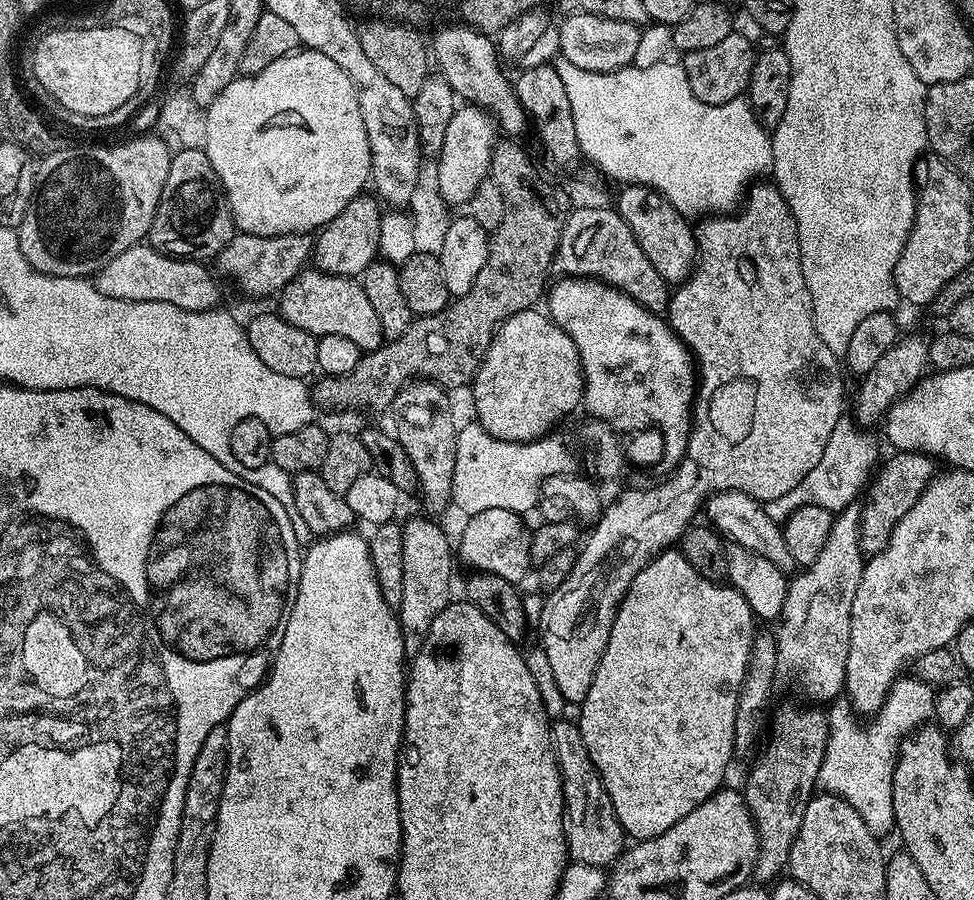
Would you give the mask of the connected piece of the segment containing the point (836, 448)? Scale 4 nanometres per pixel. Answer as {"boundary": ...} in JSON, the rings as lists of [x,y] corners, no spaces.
{"boundary":[[[841,418],[836,423],[822,450],[822,458],[818,458],[818,465],[814,466],[806,474],[806,477],[802,478],[797,486],[794,486],[793,490],[788,491],[781,498],[772,499],[765,503],[768,517],[774,521],[782,522],[794,509],[812,504],[822,506],[835,514],[849,507],[855,501],[852,499],[855,498],[859,490],[861,493],[862,487],[869,477],[868,467],[872,463],[874,463],[873,465],[877,463],[876,440],[868,433],[871,431],[865,430],[853,423],[851,419],[849,420]]]}

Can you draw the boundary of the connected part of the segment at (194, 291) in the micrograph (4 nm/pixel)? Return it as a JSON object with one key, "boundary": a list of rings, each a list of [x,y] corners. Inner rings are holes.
{"boundary":[[[141,242],[122,250],[122,254],[110,258],[108,264],[103,264],[99,272],[95,273],[94,283],[99,292],[110,298],[134,302],[170,302],[187,312],[204,312],[221,303],[221,281],[209,268],[187,258],[165,256],[151,244]]]}

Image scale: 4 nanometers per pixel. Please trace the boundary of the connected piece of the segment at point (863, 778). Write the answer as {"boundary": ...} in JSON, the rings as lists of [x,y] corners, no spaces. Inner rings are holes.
{"boundary":[[[904,674],[893,682],[879,712],[865,723],[869,723],[865,728],[856,725],[857,717],[847,703],[836,702],[829,707],[832,709],[827,709],[828,741],[816,774],[819,787],[850,802],[874,833],[893,831],[896,819],[892,801],[892,771],[896,765],[896,753],[900,741],[933,715],[933,699],[933,685],[917,680],[915,675]]]}

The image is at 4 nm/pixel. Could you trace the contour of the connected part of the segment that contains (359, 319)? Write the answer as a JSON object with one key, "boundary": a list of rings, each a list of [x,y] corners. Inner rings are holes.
{"boundary":[[[319,270],[308,271],[300,271],[279,293],[278,312],[286,322],[317,338],[326,334],[342,334],[342,338],[350,338],[350,342],[357,344],[361,353],[373,352],[385,343],[378,314],[374,314],[374,306],[370,306],[370,298],[366,298],[366,290],[359,279]]]}

